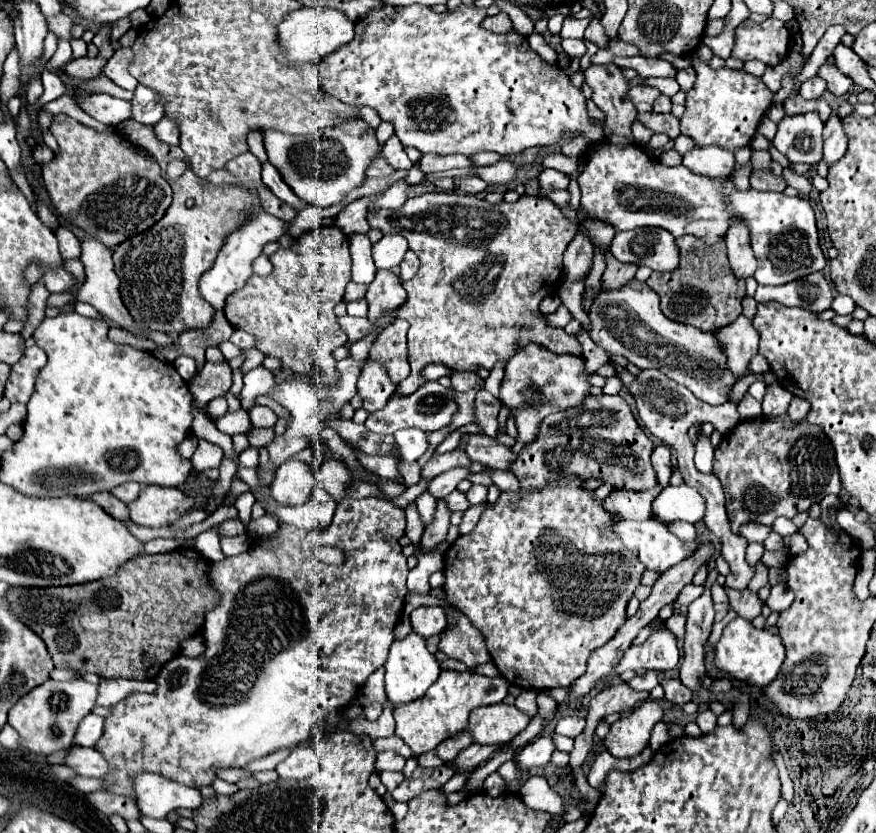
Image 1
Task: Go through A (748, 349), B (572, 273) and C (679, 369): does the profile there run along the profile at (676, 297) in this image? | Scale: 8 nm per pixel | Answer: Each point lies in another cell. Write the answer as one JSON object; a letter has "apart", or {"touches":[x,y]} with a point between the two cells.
{"A":{"touches":[726,324]},"B":"apart","C":{"touches":[672,318]}}

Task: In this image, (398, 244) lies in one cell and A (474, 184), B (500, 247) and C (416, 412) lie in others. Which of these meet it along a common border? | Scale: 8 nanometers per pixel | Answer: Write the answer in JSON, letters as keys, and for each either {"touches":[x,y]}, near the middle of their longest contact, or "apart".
{"A":"apart","B":{"touches":[405,239]},"C":"apart"}

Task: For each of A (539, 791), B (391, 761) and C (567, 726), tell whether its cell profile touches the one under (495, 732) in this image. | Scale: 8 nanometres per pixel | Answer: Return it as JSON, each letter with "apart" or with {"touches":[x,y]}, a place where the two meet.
{"A":"apart","B":"apart","C":"apart"}

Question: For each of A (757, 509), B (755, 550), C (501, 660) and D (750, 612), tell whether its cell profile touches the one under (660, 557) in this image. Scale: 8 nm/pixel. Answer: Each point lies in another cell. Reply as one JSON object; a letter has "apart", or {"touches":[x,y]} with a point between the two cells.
{"A":"apart","B":"apart","C":{"touches":[624,544]},"D":"apart"}

